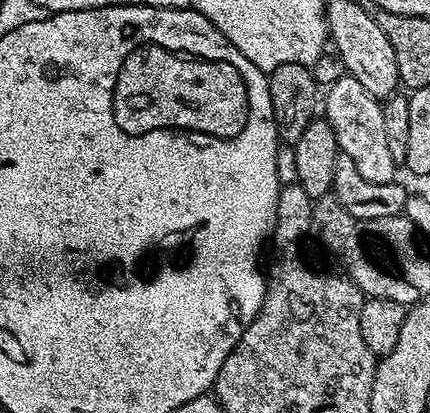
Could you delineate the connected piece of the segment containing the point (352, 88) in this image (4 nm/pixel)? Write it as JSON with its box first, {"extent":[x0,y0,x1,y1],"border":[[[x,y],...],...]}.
{"extent":[322,76,398,184],"border":[[[343,76],[328,90],[328,99],[323,99],[322,114],[334,128],[334,136],[340,145],[340,153],[350,156],[360,175],[373,184],[386,184],[397,181],[398,163],[390,156],[390,140],[386,140],[386,128],[382,125],[384,111],[381,99],[370,96],[358,80]]]}

